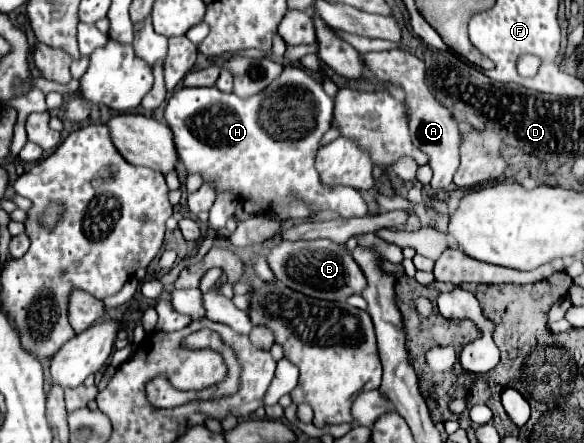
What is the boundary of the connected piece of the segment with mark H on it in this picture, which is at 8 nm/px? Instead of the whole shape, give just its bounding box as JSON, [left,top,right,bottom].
[165,65,367,217]

